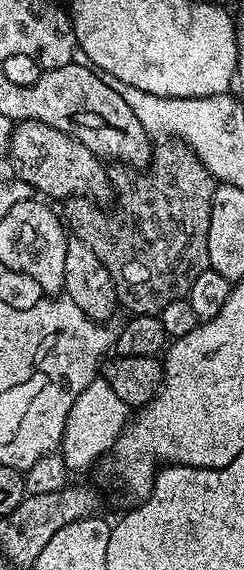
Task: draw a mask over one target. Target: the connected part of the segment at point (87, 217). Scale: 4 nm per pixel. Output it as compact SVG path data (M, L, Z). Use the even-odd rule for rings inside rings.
M170 140L153 151L150 165L122 194L122 211L119 214L105 214L90 200L74 200L64 213L64 222L73 237L84 240L100 264L108 268L119 303L130 309L131 315L157 314L173 301L180 301L189 295L196 276L207 269L208 224L212 212L212 196L216 179L187 145Z

